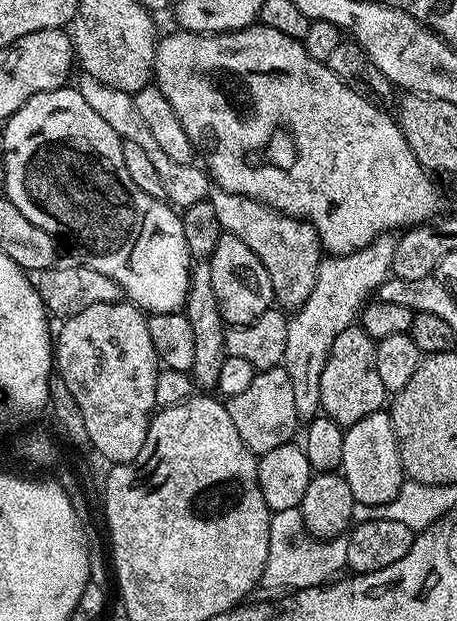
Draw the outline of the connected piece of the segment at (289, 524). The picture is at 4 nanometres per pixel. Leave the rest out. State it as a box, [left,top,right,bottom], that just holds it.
[259,508,349,591]

